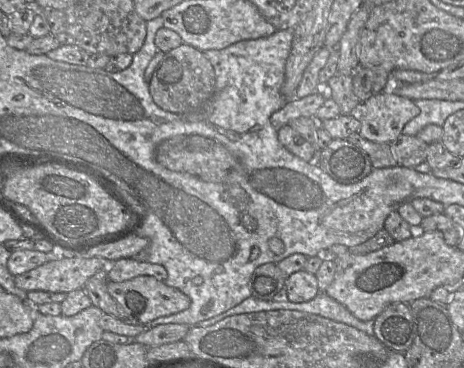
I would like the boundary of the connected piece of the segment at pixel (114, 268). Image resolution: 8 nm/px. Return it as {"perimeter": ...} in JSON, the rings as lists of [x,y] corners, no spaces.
{"perimeter":[[[133,257],[121,258],[107,265],[109,281],[122,282],[141,275],[152,276],[164,282],[167,270],[162,265],[139,261]]]}

